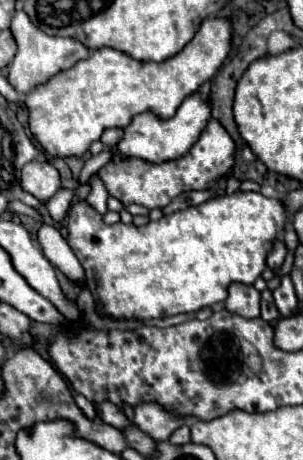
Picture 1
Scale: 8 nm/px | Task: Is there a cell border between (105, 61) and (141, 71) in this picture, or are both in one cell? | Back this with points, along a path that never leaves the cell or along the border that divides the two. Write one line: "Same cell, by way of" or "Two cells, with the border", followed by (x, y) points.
Same cell, by way of (124, 69)

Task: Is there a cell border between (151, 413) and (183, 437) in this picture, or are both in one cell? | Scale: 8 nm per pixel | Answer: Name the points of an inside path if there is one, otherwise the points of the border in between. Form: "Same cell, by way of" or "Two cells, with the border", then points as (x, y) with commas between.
Two cells, with the border (168, 441), (169, 436), (171, 436), (171, 434), (177, 428), (179, 428), (179, 426), (182, 426), (184, 423), (187, 423)

